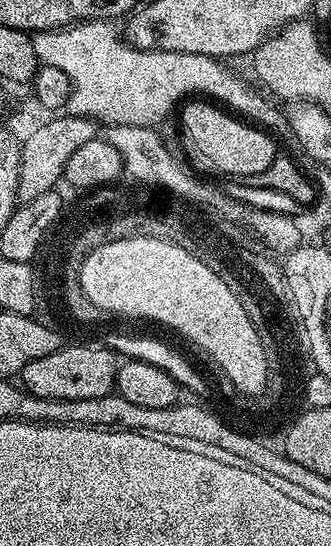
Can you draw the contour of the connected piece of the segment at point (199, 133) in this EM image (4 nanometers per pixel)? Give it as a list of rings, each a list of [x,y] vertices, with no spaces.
[[[203,99],[192,101],[195,101],[192,105],[182,106],[183,129],[187,132],[192,147],[209,164],[216,165],[221,172],[228,173],[231,177],[255,177],[258,173],[259,176],[266,174],[271,164],[277,160],[275,141],[271,138],[274,136],[268,130],[224,111],[218,104],[208,103]]]

